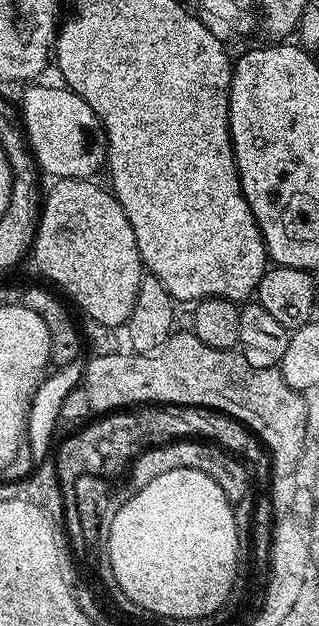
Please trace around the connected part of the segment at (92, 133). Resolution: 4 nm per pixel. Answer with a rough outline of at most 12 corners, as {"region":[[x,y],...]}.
{"region":[[68,87],[21,97],[33,157],[50,178],[107,161],[95,111]]}

